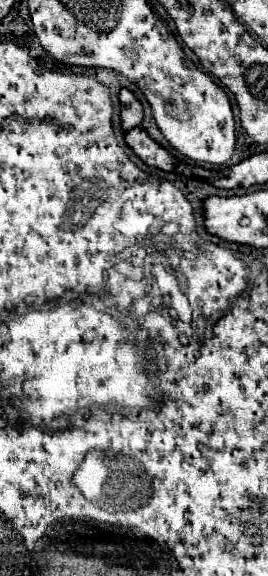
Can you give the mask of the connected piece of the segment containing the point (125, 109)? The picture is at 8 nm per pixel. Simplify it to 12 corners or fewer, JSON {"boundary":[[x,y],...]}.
{"boundary":[[121,88],[121,126],[143,122],[143,104],[129,88]]}

